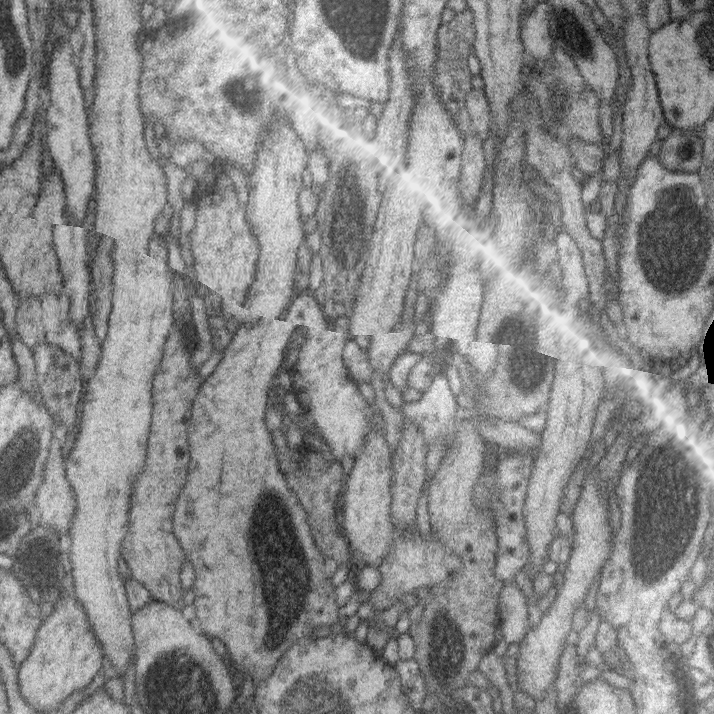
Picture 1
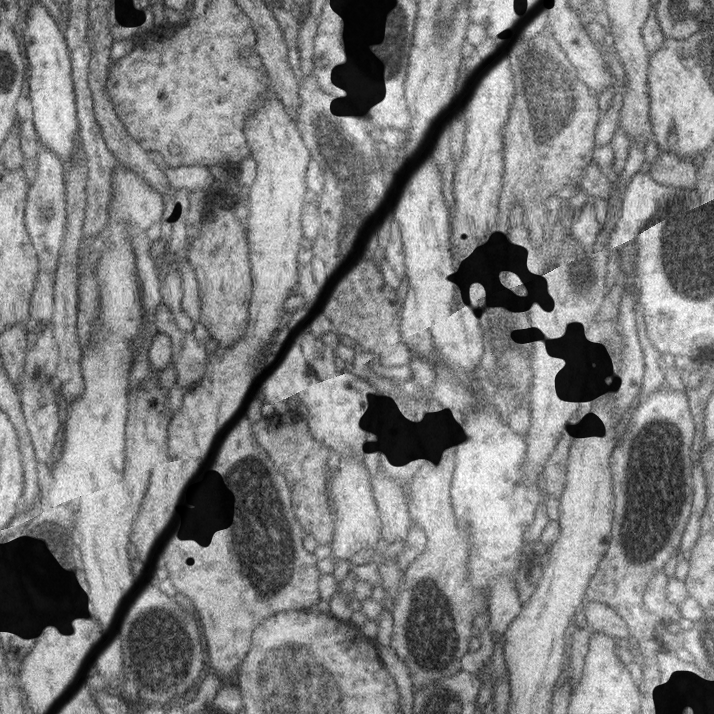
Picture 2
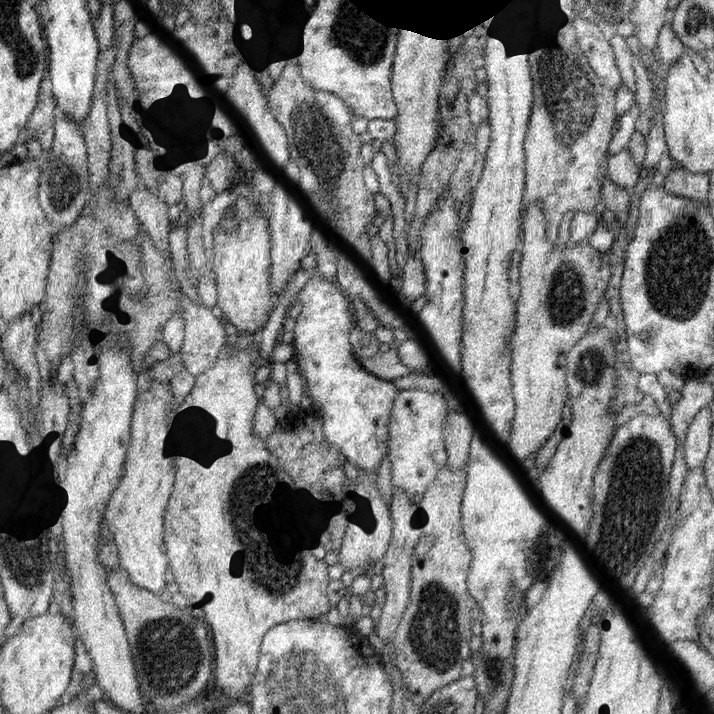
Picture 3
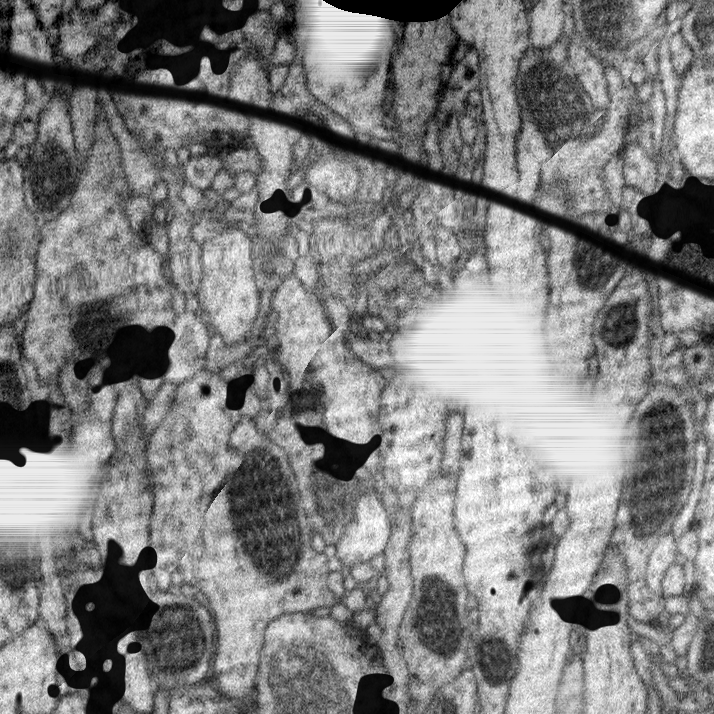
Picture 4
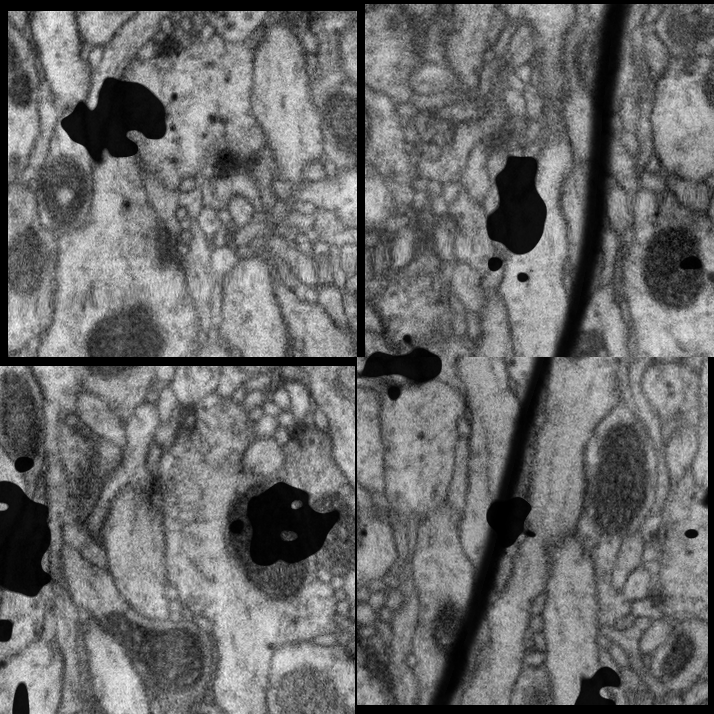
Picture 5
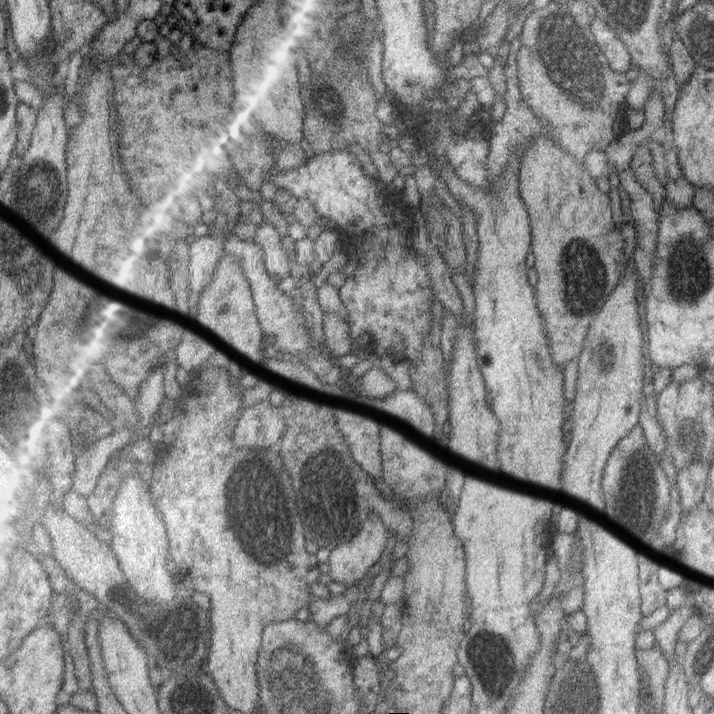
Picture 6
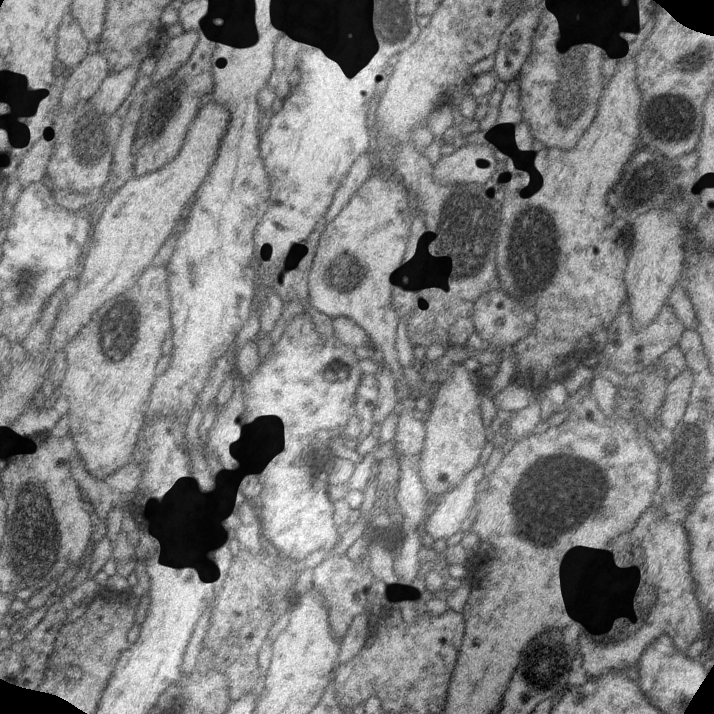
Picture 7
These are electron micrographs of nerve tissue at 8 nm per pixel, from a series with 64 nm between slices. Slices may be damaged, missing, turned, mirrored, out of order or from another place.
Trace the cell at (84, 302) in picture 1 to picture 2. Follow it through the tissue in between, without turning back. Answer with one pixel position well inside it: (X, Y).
(46, 214)

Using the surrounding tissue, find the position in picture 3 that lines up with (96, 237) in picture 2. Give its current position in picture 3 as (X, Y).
(113, 217)

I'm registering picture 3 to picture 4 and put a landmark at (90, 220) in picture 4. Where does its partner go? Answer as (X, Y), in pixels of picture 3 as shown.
(105, 219)

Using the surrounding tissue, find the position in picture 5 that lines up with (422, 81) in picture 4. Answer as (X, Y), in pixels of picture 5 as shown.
(466, 59)

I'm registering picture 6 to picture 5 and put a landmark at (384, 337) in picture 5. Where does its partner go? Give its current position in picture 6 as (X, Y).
(355, 332)

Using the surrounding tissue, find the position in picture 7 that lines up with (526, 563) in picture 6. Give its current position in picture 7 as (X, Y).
(319, 83)

